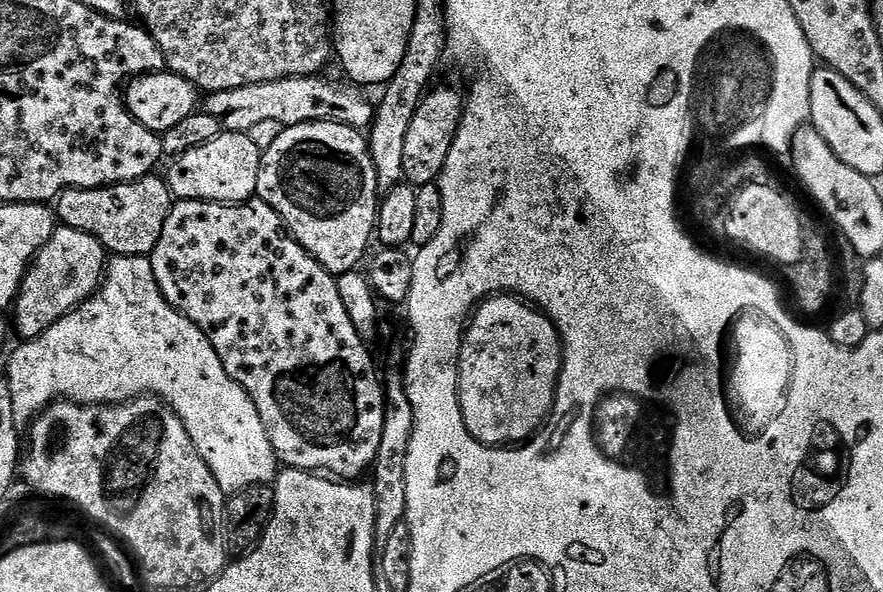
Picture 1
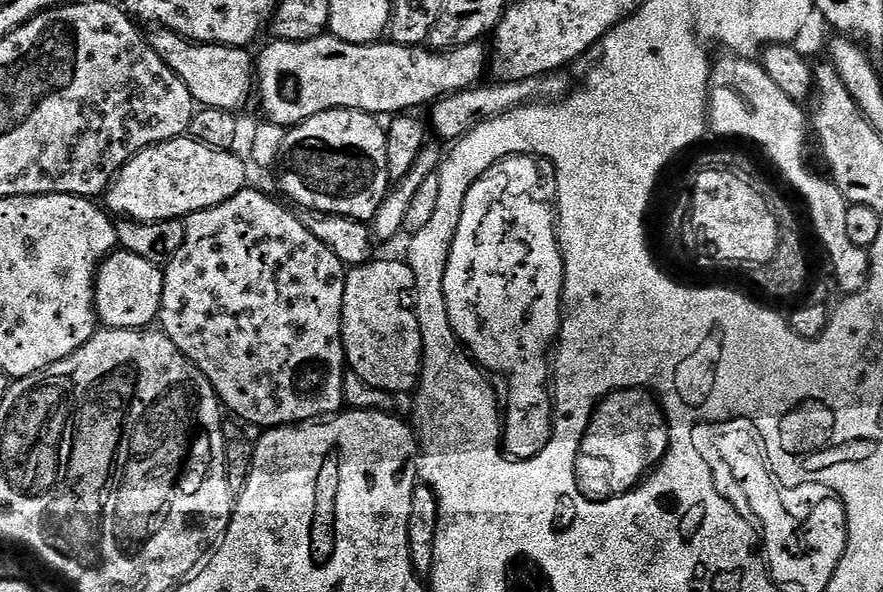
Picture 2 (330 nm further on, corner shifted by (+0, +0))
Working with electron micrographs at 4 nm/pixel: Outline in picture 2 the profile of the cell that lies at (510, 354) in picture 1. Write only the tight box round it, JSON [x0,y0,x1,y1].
[444,156,564,460]

